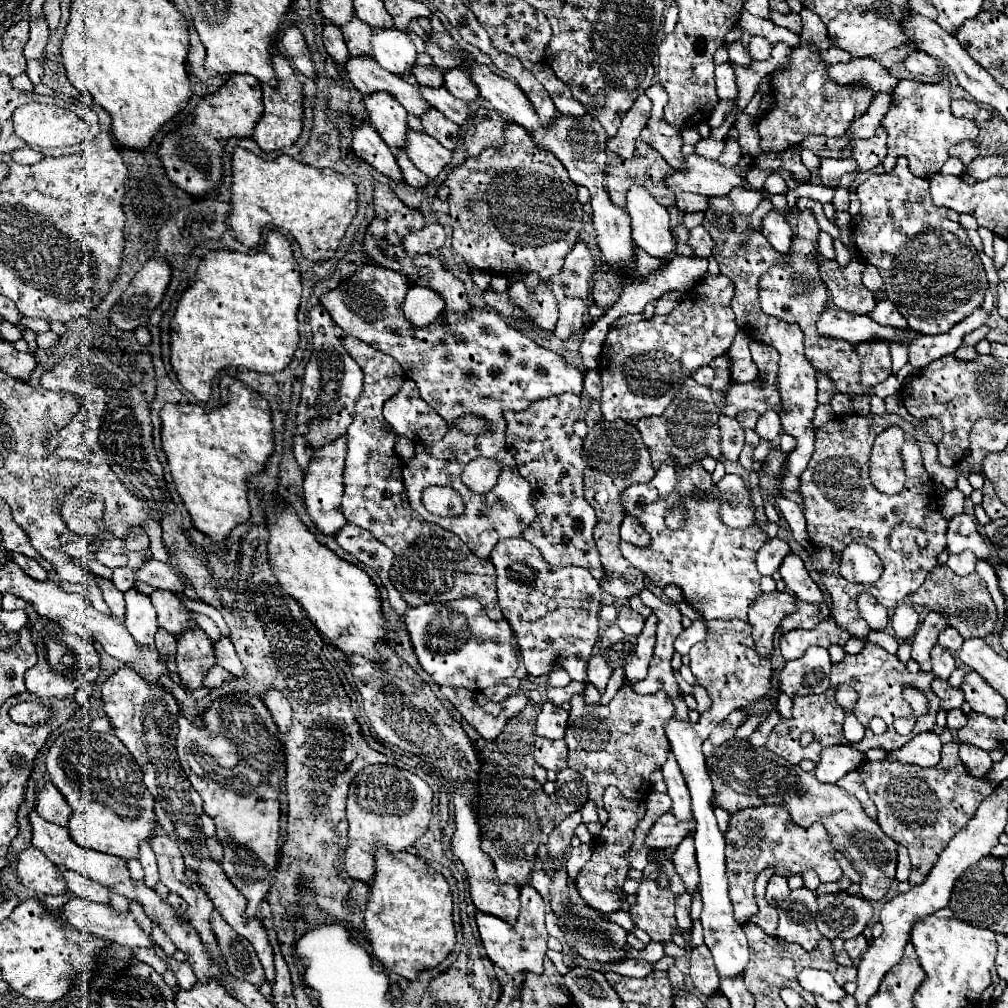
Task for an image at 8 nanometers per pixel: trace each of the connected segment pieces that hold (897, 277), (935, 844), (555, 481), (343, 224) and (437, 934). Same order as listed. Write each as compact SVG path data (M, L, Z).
M901 156L897 158L893 172L887 172L887 174L871 174L867 182L863 182L863 184L857 186L857 198L859 198L859 202L861 202L861 210L859 210L861 220L859 220L859 222L855 224L855 228L853 228L853 244L855 244L857 252L861 254L861 258L863 258L867 264L873 264L873 266L879 270L881 278L885 280L887 298L889 298L889 300L897 306L897 310L905 316L909 328L911 328L911 330L917 330L919 334L943 334L943 332L947 332L949 328L953 328L955 324L959 324L961 320L965 320L975 308L979 308L979 306L983 304L983 294L985 294L989 282L987 282L983 264L981 264L981 260L979 260L979 254L977 254L973 242L971 242L969 236L967 236L967 230L963 230L957 222L949 222L947 216L941 216L939 210L945 210L945 208L943 208L943 206L935 206L935 204L931 202L931 198L929 198L929 188L923 188L923 186L929 186L927 180L921 180L921 178L913 176L913 174L909 172L907 158L901 158Z
M957 742L945 744L941 752L941 762L929 770L887 760L865 760L857 768L863 784L867 786L869 798L877 806L877 824L889 838L909 850L913 864L909 874L911 888L921 884L929 876L949 840L957 834L957 830L961 830L961 826L965 826L965 822L969 822L969 818L973 818L979 804L995 790L983 778L973 778L965 772L957 750Z
M575 394L549 396L535 400L523 412L507 412L507 446L517 460L521 476L531 484L531 502L537 512L537 518L525 528L521 538L531 542L551 566L581 566L589 570L595 580L603 582L605 572L601 570L593 542L597 518L583 496L583 440L573 434L573 424L579 420L579 414L579 396Z
M235 148L233 152L233 204L229 226L247 248L259 244L263 228L277 228L293 234L307 260L329 260L357 214L357 200L357 188L351 178L335 170L319 170L291 156L263 160L245 148Z
M377 850L377 872L365 910L365 930L379 962L407 980L415 980L421 970L439 966L457 942L453 900L445 876L411 852Z

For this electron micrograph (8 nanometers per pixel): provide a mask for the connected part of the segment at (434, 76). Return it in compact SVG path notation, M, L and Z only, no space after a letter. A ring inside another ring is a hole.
M415 66L413 72L415 72L415 78L421 86L429 86L429 88L443 86L443 72L435 66Z

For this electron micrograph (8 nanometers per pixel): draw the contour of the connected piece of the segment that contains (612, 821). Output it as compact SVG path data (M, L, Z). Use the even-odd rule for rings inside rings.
M615 786L607 787L603 800L605 800L605 808L609 812L609 820L603 826L601 834L595 836L593 856L579 872L577 888L589 906L597 906L597 910L601 910L601 912L615 912L617 910L615 906L621 906L623 884L625 884L627 874L631 870L631 866L627 862L627 852L633 844L633 834L635 834L637 822L645 816L646 803L625 799ZM619 892L621 892L621 900L619 900Z

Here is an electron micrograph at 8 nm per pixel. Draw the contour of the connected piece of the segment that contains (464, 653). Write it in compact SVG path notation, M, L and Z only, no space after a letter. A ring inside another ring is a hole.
M473 598L409 608L405 624L421 666L439 686L485 690L495 686L499 680L527 676L523 656L513 644L513 630L509 622L489 620L485 610L481 610L481 604Z

